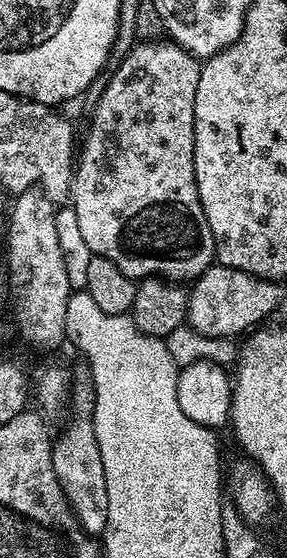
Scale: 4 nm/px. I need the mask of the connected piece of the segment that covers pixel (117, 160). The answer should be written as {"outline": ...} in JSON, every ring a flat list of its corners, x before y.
{"outline":[[171,41,137,42,136,46,128,52,125,59,115,64,116,72,107,76,104,92,95,100,92,111,92,124,84,135,84,148,79,148,78,158,74,163,72,176,72,190,70,192,70,204,76,214,76,231,80,239,89,247,92,255,106,257,106,261,114,261,126,277,135,279,147,279,159,277,169,281,194,281,205,269,213,266,216,258,216,246,214,237,210,233,210,225,206,221,206,213,202,209,202,201,198,197,198,185,194,173,194,93,198,89,198,77,200,76,201,60,193,57,186,49,182,49,177,43]]}

